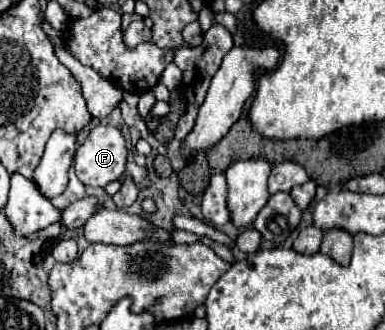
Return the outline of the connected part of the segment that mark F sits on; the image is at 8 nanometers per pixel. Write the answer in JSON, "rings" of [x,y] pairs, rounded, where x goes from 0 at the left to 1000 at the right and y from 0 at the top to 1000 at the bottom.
{"rings":[[[252,379],[195,464],[195,518],[216,561],[273,567],[325,524],[325,421],[304,385]]]}

